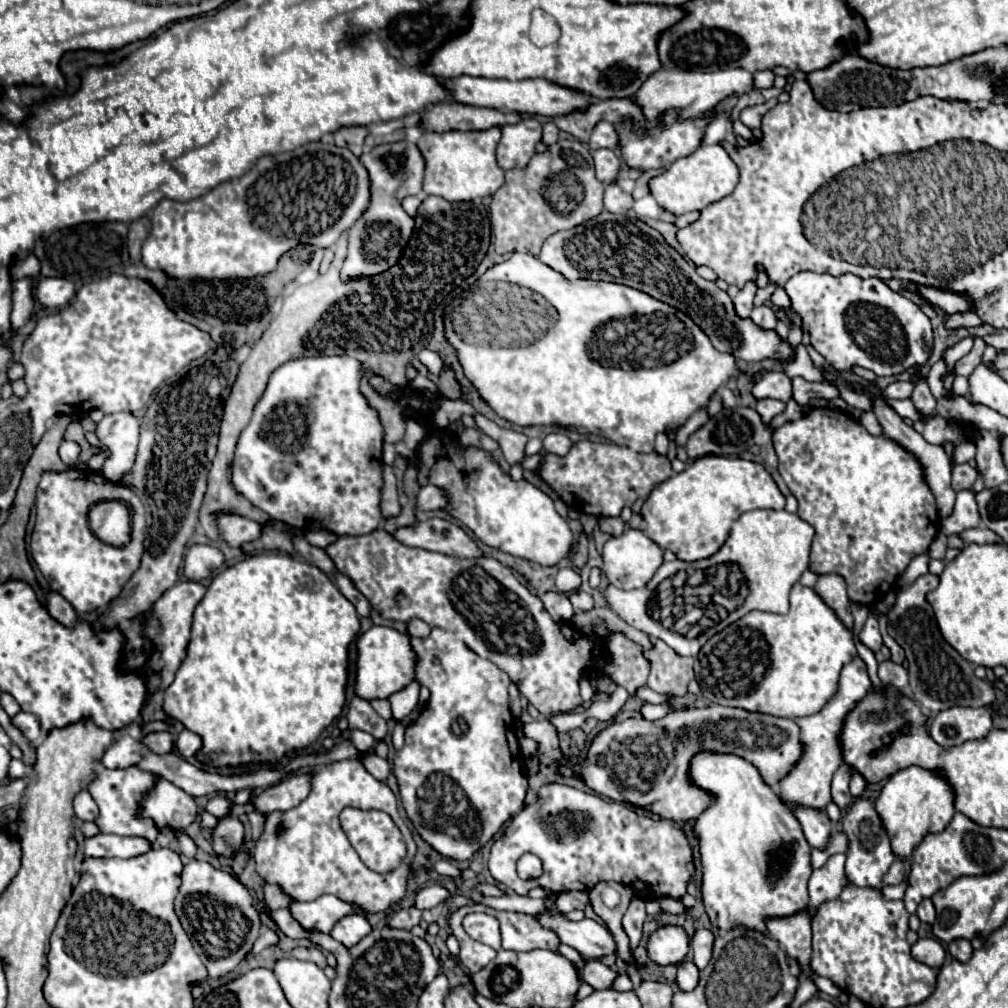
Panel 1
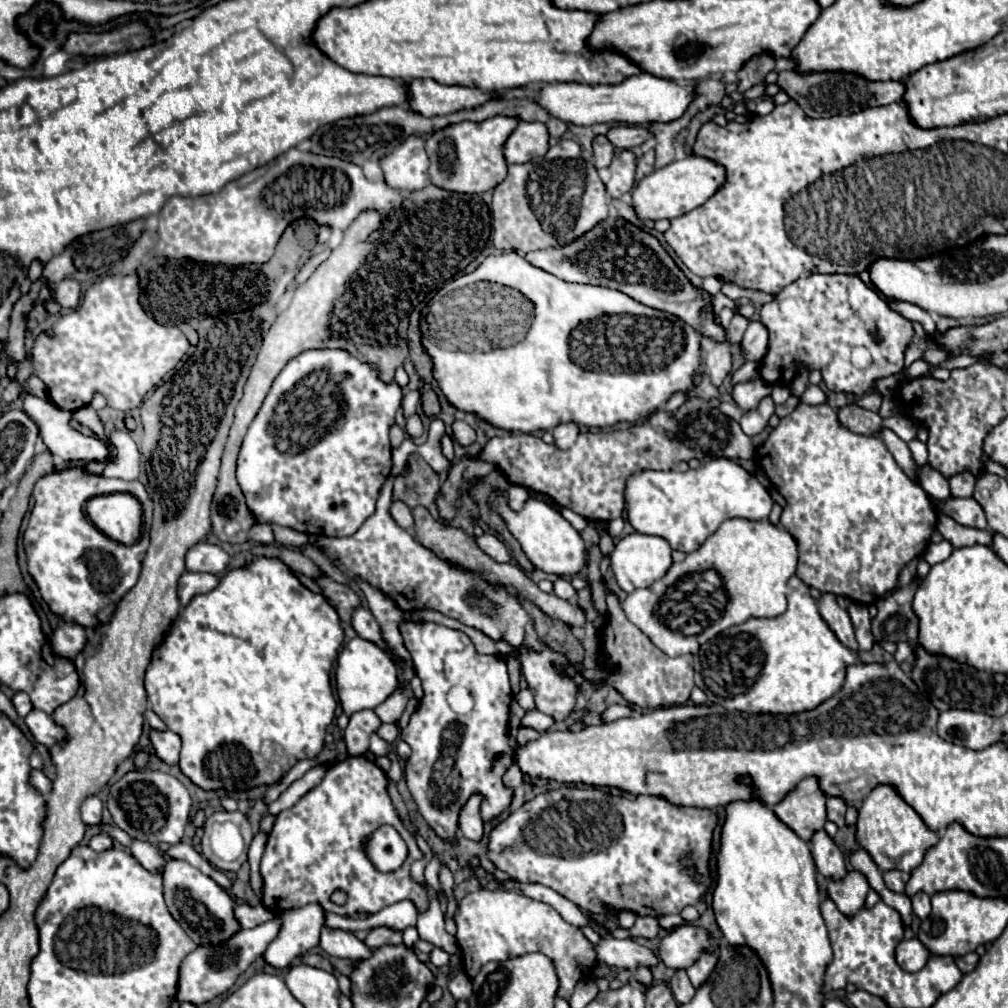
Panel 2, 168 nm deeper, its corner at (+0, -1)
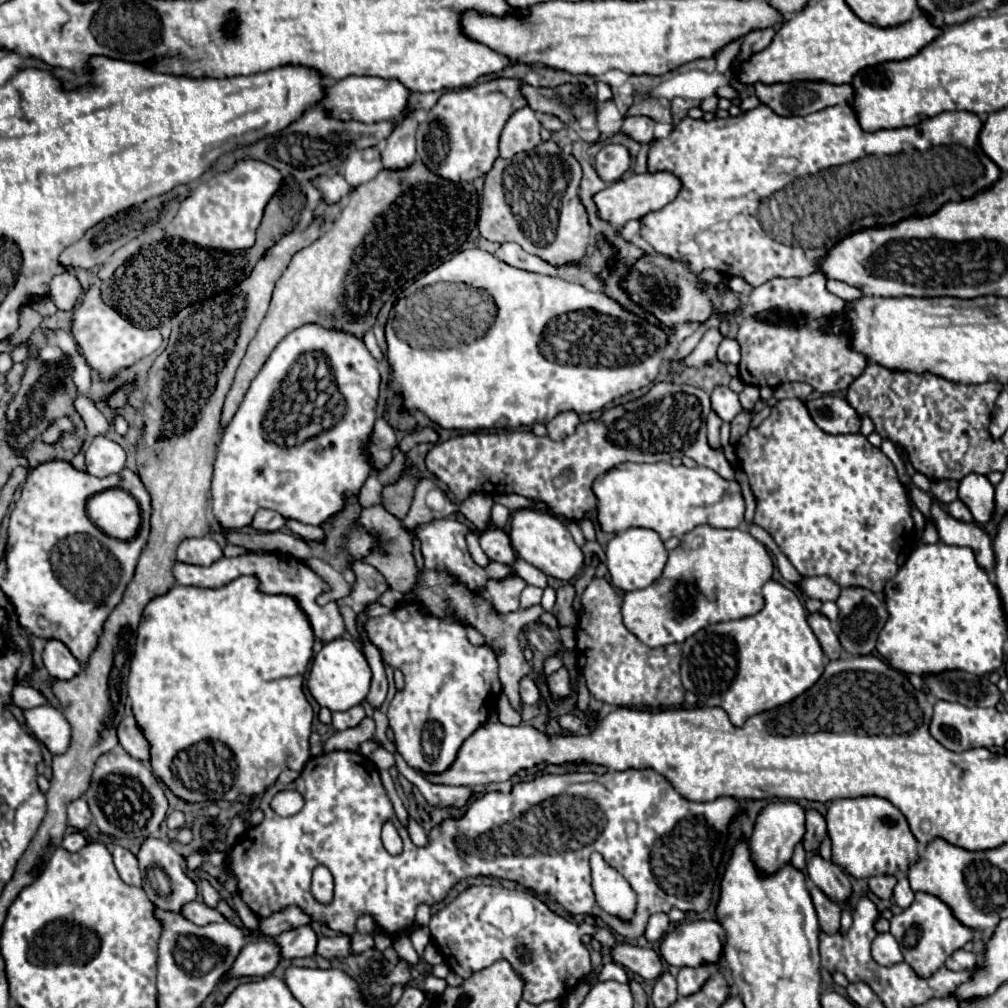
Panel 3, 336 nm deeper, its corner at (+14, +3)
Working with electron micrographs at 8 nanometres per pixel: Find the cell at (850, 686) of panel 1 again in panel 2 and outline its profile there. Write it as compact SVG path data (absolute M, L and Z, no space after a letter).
M806 778L780 804L772 806L772 812L804 842L810 842L812 834L826 824L826 796L818 788L818 780Z

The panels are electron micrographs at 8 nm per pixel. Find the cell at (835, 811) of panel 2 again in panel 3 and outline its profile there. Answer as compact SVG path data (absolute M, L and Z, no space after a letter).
M810 808L806 812L806 834L802 840L806 852L816 852L824 834L826 834L826 818L818 810Z

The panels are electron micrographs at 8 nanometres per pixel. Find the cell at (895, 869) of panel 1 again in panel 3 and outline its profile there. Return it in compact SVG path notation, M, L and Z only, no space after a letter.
M872 876L868 878L868 886L878 898L890 898L896 886L896 878L894 876Z

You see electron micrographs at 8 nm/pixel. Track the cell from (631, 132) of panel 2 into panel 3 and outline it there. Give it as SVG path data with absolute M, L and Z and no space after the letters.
M628 116L628 118L624 118L624 122L620 126L620 132L626 134L628 138L640 142L640 144L646 144L654 138L652 128L654 128L654 122L650 118L646 118L646 116Z

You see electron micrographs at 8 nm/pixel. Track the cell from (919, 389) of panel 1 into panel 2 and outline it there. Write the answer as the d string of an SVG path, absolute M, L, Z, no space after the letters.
M917 438L912 439L908 446L912 452L912 456L919 467L927 464L928 451L926 443L919 441Z

